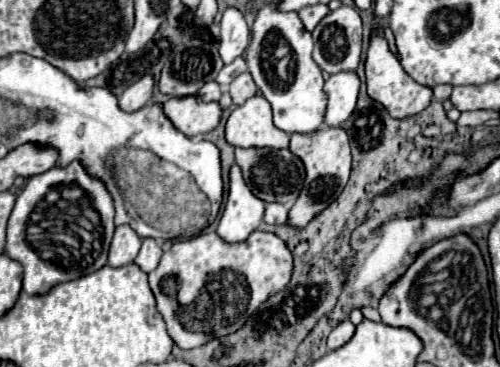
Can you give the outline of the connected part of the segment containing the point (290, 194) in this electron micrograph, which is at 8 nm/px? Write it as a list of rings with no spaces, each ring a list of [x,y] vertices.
[[[235,148],[235,162],[239,164],[245,184],[263,202],[293,204],[303,186],[303,162],[291,154],[289,148]]]

